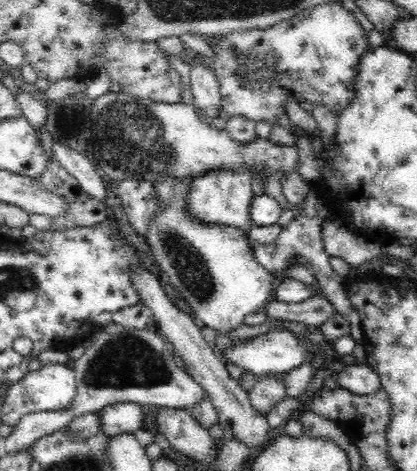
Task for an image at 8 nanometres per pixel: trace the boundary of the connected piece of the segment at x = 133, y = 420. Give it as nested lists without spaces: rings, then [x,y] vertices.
[[[131,402],[106,405],[97,411],[97,416],[99,416],[99,432],[107,437],[127,432],[134,433],[141,430],[143,423],[141,405]]]

